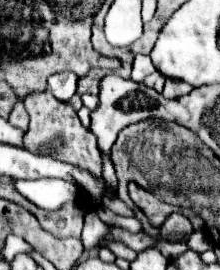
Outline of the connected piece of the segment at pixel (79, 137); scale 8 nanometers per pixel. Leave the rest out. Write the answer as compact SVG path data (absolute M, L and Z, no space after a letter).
M33 91L33 93L25 95L25 109L27 109L29 117L31 117L29 131L25 133L25 148L29 152L39 155L39 150L29 150L29 145L37 149L43 143L47 143L49 139L53 139L57 133L61 133L65 137L65 147L53 153L51 158L71 163L71 165L77 165L81 169L87 169L93 175L101 175L101 151L97 147L95 135L81 125L79 117L77 117L77 111L69 103L57 101L53 95L47 95L47 91L43 91L43 93L35 93Z

